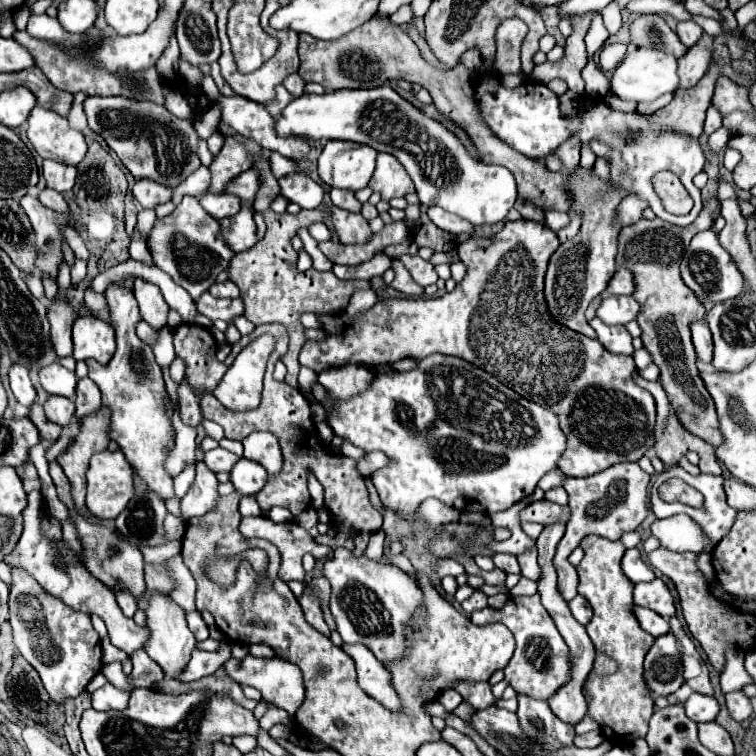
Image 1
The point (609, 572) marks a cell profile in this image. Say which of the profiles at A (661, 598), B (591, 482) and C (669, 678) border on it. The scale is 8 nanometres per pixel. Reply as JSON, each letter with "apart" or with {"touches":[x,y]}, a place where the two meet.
{"A":{"touches":[633,595]},"B":{"touches":[598,536]},"C":{"touches":[643,670]}}

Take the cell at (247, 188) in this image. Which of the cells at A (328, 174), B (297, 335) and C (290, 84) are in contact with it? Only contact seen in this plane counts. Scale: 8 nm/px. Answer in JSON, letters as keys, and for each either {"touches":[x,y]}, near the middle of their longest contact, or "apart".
{"A":"apart","B":{"touches":[258,182]},"C":"apart"}

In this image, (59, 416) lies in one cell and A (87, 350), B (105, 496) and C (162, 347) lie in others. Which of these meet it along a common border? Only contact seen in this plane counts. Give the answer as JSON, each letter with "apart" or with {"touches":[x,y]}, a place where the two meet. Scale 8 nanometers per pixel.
{"A":"apart","B":"apart","C":"apart"}

